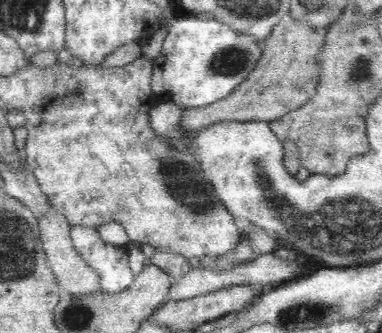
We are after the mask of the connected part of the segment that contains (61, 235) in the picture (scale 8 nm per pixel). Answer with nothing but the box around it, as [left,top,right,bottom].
[36,207,101,296]

